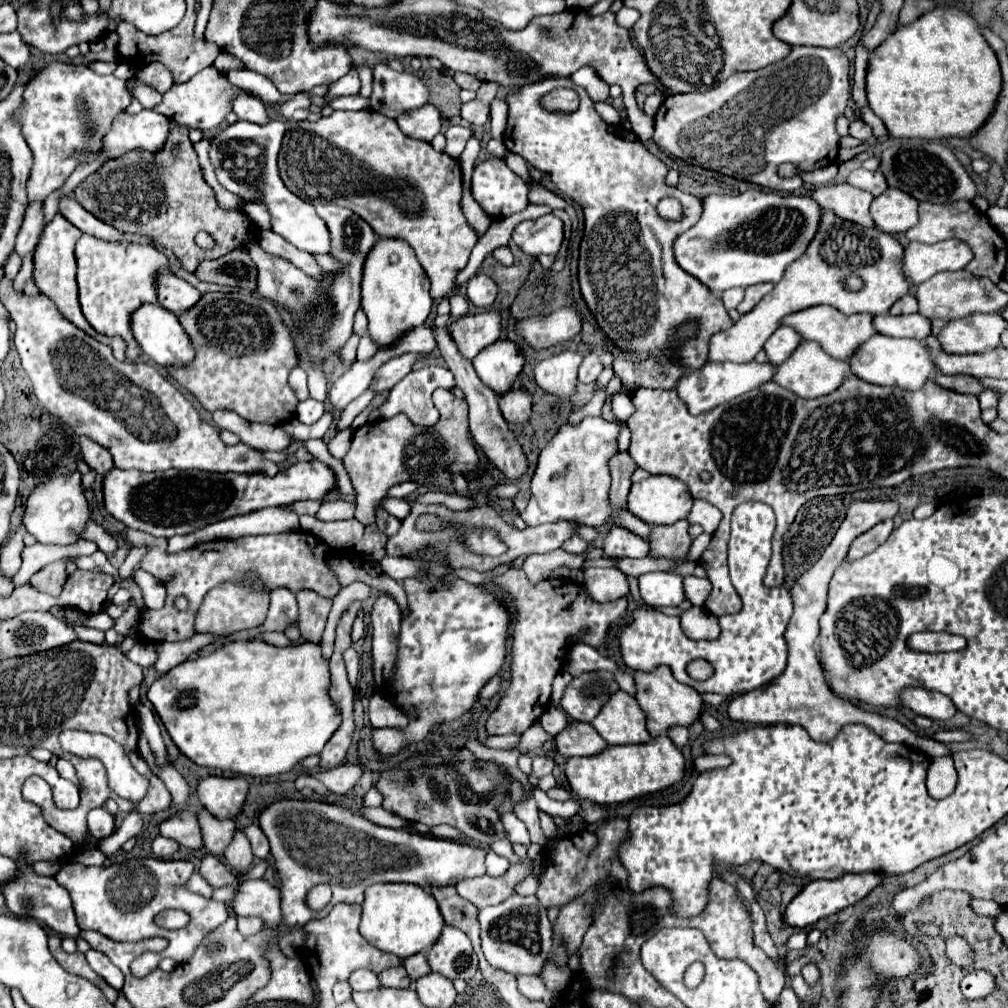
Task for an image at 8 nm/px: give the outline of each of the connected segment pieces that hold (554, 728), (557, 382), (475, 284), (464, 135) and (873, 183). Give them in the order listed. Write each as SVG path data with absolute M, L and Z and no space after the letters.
M548 707L548 713L544 713L544 717L540 717L540 725L548 731L548 733L560 733L568 727L568 715L560 709L560 707Z
M562 351L534 367L534 379L540 389L558 397L570 397L576 391L576 371L582 363L580 351Z
M474 275L468 281L468 299L476 307L490 307L496 299L496 283L486 275Z
M456 125L456 127L446 129L444 135L446 135L446 141L448 141L448 145L446 145L446 153L448 153L450 157L458 159L460 153L464 151L466 141L470 139L472 131L470 131L470 129L464 129L464 127L460 127L460 125Z
M856 169L848 175L848 185L854 185L858 189L864 189L868 193L872 193L874 197L878 197L880 193L886 191L886 181L884 181L884 175L878 173L878 171L866 171L866 169Z

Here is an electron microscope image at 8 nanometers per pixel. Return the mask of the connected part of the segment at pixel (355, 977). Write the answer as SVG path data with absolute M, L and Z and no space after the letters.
M358 969L356 973L352 973L352 977L348 981L354 991L372 991L372 989L380 987L378 975L372 971L366 971L366 969Z

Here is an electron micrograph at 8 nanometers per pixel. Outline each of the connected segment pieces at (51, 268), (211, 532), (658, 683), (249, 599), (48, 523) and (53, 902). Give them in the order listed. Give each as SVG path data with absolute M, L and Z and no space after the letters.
M56 213L56 217L46 225L44 235L40 239L40 245L38 245L36 253L34 253L34 281L36 281L38 289L40 289L40 293L44 293L46 297L50 297L56 303L56 307L64 313L64 317L68 317L68 321L72 321L78 329L82 329L88 335L92 335L96 341L112 347L114 357L118 361L126 361L126 357L124 357L124 351L126 351L124 341L118 339L118 337L104 337L98 331L94 331L90 327L90 323L84 319L82 311L80 311L78 287L76 287L76 261L74 261L74 245L80 239L80 235L82 235L80 229L76 229L60 213Z
M266 507L248 515L238 515L230 519L216 521L198 529L196 533L170 537L168 553L176 553L182 549L190 549L198 543L208 543L216 539L236 539L244 535L270 535L270 533L286 533L298 527L298 515L290 507Z
M656 669L656 673L636 673L634 681L636 699L648 717L648 731L652 737L666 733L670 727L690 727L700 719L704 705L702 695L696 689L676 681L672 673L668 673L668 669Z
M218 585L208 593L204 599L200 613L196 617L196 629L198 633L216 633L216 635L230 635L244 629L256 629L264 623L268 613L270 593L256 593L256 589L244 589L244 585Z
M78 470L72 475L56 475L48 477L46 481L40 481L34 485L34 489L28 495L26 511L24 511L24 525L28 533L32 533L40 543L56 543L56 545L70 545L78 541L78 533L84 529L90 511L88 501L82 491Z
M14 859L16 863L16 877L2 883L2 893L6 899L8 909L22 919L36 919L40 923L44 923L46 927L50 927L52 931L60 933L60 935L68 935L68 937L78 937L80 927L76 925L76 917L74 917L74 909L72 909L72 901L68 891L56 883L54 877L44 877L44 875L36 875L32 865L28 861Z

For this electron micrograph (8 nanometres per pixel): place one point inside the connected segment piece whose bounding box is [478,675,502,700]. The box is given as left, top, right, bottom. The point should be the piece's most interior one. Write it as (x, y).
(489, 690)

